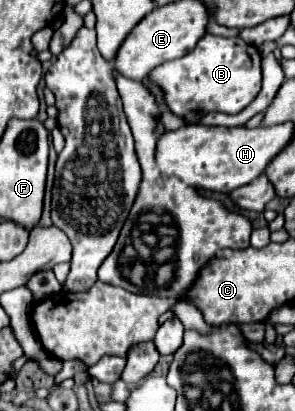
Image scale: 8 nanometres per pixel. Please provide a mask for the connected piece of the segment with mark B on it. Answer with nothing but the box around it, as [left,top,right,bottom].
[148,34,262,124]

